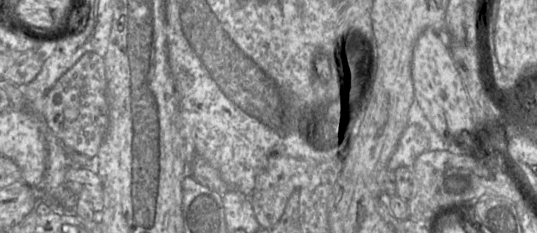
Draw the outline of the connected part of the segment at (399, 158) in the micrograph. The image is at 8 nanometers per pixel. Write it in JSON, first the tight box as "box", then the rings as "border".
{"box":[389,99,468,173],"border":[[[415,99],[410,106],[408,118],[408,126],[390,158],[389,172],[393,173],[398,167],[412,167],[415,160],[427,151],[468,152],[459,143],[447,144],[425,117]]]}

